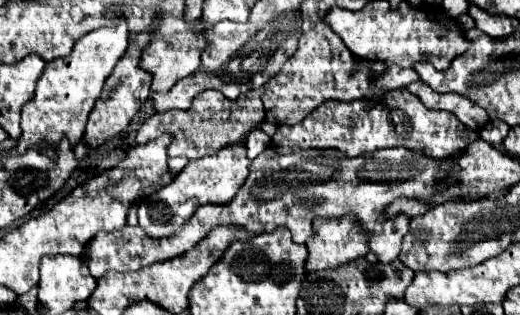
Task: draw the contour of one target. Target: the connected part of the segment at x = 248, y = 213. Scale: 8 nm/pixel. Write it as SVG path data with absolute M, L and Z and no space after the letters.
M271 147L267 151L263 151L263 155L259 155L255 161L251 161L249 167L249 177L243 183L243 187L237 191L237 195L233 197L231 203L225 205L201 205L193 217L179 229L175 231L175 235L169 235L165 239L151 239L139 225L137 227L123 227L119 231L109 231L109 233L99 233L95 235L89 243L87 243L87 251L81 255L81 259L85 261L85 265L89 267L91 275L95 279L103 277L103 273L107 271L139 271L151 263L161 263L173 257L179 257L181 253L189 251L191 247L195 247L199 243L199 239L205 239L209 235L209 231L215 225L235 225L235 227L243 227L251 233L271 233L275 227L283 225L291 231L295 243L305 243L307 237L313 235L311 223L315 217L343 217L343 215L355 215L361 219L361 227L367 229L371 233L369 239L369 249L379 257L381 263L391 263L399 257L401 251L401 241L405 237L405 233L409 231L409 219L399 215L393 221L383 217L385 207L395 201L397 197L417 197L417 199L427 199L431 193L437 193L437 181L433 179L439 165L443 165L445 161L437 161L431 157L425 157L423 153L415 153L415 151L407 151L403 147L391 147L391 149L377 149L373 153L365 153L361 157L347 157L337 149L307 149L301 153L289 153L289 155L279 155L275 153Z

